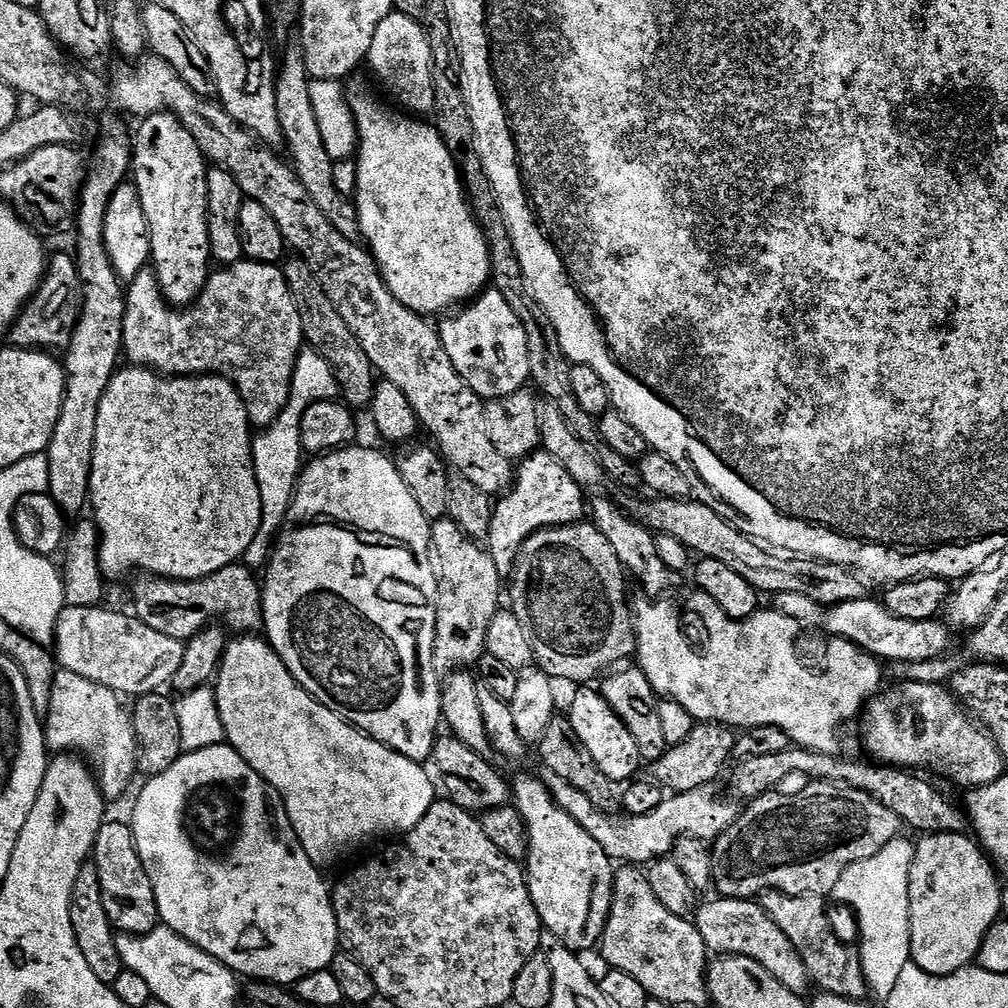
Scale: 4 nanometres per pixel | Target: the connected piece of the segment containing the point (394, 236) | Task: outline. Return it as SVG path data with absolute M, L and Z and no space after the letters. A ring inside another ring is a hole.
M351 84L347 85L346 95L356 123L358 141L354 157L357 166L354 203L360 223L358 232L361 237L364 235L363 243L376 261L380 276L390 294L394 294L402 306L425 318L436 318L457 306L467 305L489 287L492 267L488 239L468 203L456 159L450 154L446 142L442 142L435 123L423 124L420 121L423 119L415 115L405 114L395 107L387 108L374 93L367 92L360 84Z

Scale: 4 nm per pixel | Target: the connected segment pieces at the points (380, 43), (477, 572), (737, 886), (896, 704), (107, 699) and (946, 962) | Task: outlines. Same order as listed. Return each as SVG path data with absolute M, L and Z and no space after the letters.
M393 10L391 14L378 26L374 34L374 42L370 42L370 54L366 61L367 67L372 67L372 72L384 83L384 88L397 100L395 103L401 109L412 114L434 113L434 78L432 77L432 55L428 34L424 31L421 21L406 18L402 13Z
M447 518L432 524L432 558L436 565L434 663L444 674L471 669L479 665L486 654L486 634L494 614L501 607L502 577L487 547L471 540L453 520Z
M817 780L809 782L806 790L802 790L802 794L794 794L793 796L784 796L779 790L768 792L765 796L751 801L741 811L740 817L720 835L718 839L711 845L712 861L714 862L714 878L712 883L715 891L721 897L730 900L751 900L759 897L766 892L785 892L791 896L822 896L827 897L834 890L834 886L838 886L838 878L842 878L842 874L846 874L846 870L854 862L862 862L866 858L874 858L874 854L878 854L878 850L882 850L882 846L886 846L890 841L901 835L902 822L898 818L898 814L894 814L894 810L886 810L886 806L882 806L882 802L878 802L874 798L870 798L870 794L862 794L862 790L854 790L845 784L827 784L825 780Z
M907 682L900 687L904 688L894 688L890 692L887 690L877 692L864 706L862 719L859 721L860 732L864 735L864 748L872 755L869 757L873 761L905 770L929 768L930 771L937 772L938 775L945 776L956 784L961 784L964 790L990 786L1004 776L1006 762L996 743L969 715L965 705L953 696L951 687L930 682Z
M57 671L54 678L54 690L50 694L50 706L43 717L44 743L56 754L79 754L90 761L94 775L104 793L105 801L116 800L132 784L132 776L136 771L136 739L132 729L131 715L122 705L121 697L111 692L106 686L98 686L90 682L90 678L82 678L82 674Z
M955 832L954 834L938 834L937 836L928 834L923 837L924 841L916 844L916 853L914 854L914 862L910 870L910 946L912 947L911 963L917 964L922 970L926 970L926 974L934 974L935 976L945 976L946 974L954 974L960 968L967 968L975 961L978 950L982 946L982 938L986 938L986 930L990 930L990 926L996 920L1001 919L1000 914L1000 893L1002 885L996 877L996 872L992 869L990 861L984 857L984 852L971 840L971 835Z

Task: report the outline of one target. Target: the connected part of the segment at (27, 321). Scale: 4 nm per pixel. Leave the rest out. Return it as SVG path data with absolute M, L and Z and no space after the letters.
M64 252L51 253L46 264L44 279L40 281L40 287L28 303L18 314L18 318L12 323L6 337L7 343L14 348L35 348L37 350L56 350L52 348L67 349L72 341L72 332L76 323L80 321L80 307L82 298L82 286L78 274L75 255Z

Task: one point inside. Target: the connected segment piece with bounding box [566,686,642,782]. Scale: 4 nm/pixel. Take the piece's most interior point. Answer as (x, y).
(599, 728)

